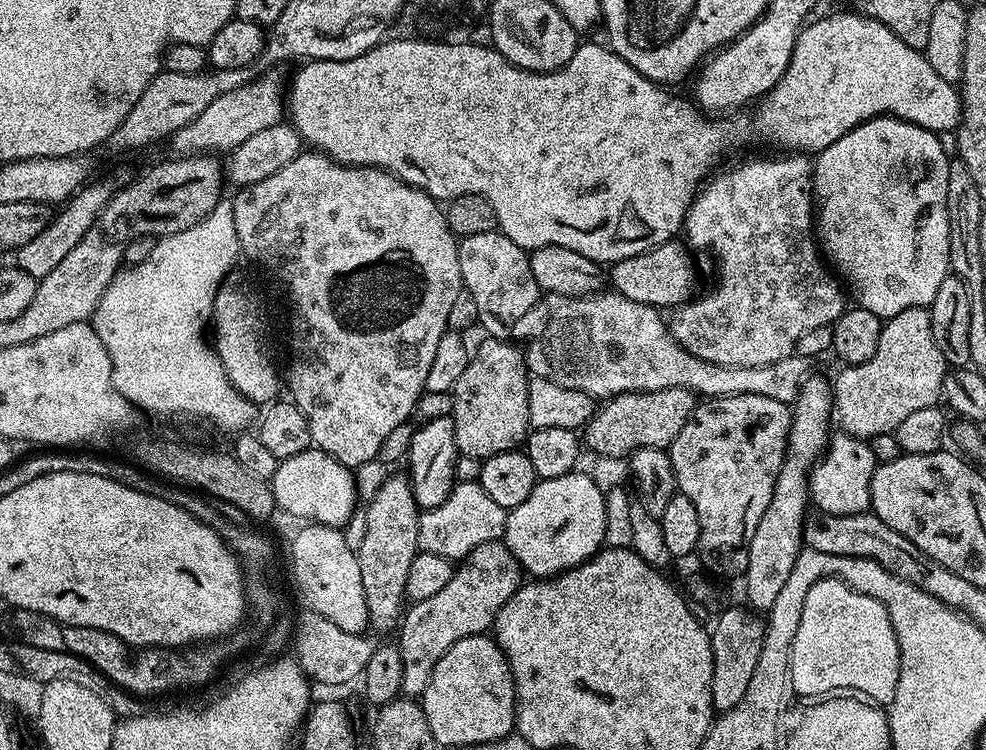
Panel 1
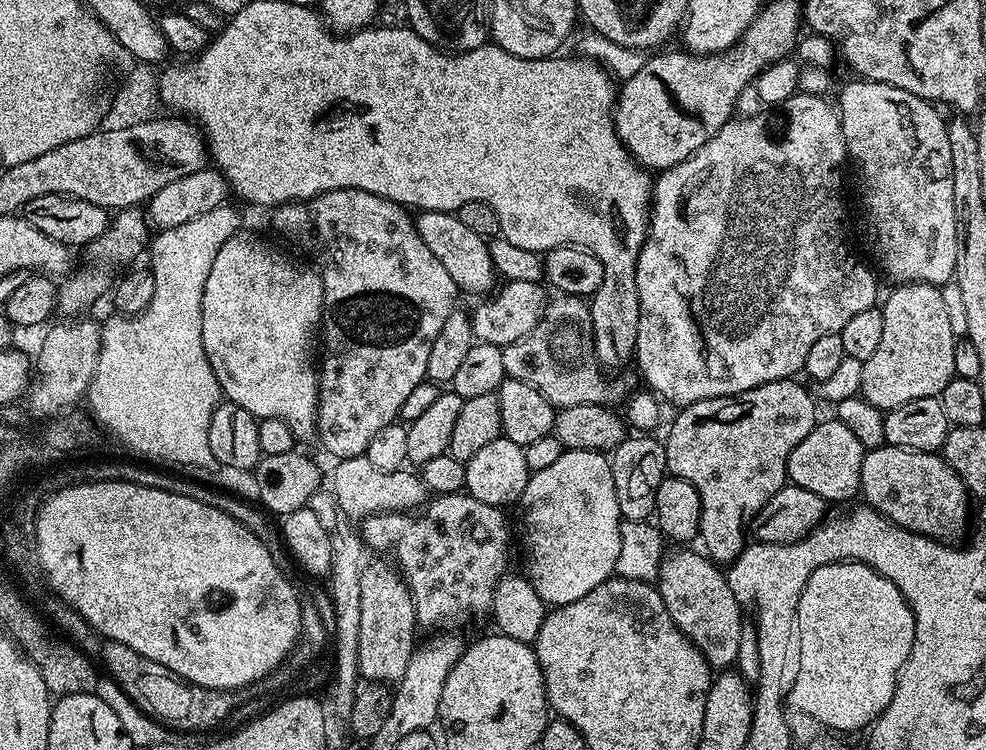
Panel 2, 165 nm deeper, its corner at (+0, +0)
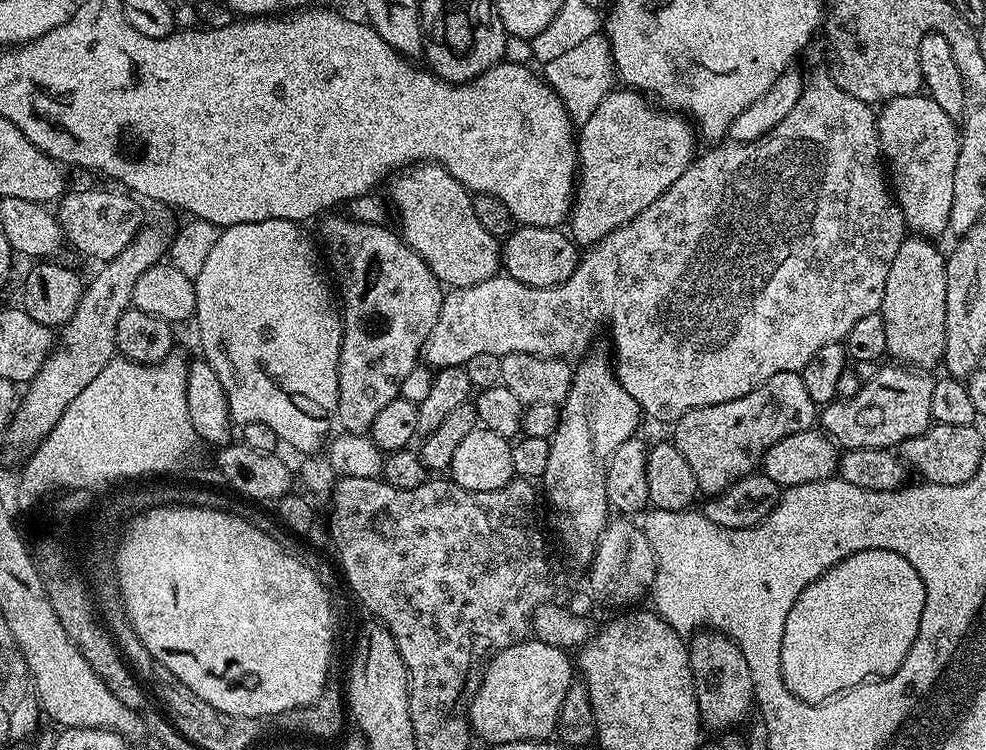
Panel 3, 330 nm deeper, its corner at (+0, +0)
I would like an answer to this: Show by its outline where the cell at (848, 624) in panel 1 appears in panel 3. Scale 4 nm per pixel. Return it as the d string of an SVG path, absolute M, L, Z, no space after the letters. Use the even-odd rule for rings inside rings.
M890 550L853 552L805 586L790 608L779 650L783 684L804 704L817 706L871 678L892 676L917 637L925 609L925 584L906 558Z

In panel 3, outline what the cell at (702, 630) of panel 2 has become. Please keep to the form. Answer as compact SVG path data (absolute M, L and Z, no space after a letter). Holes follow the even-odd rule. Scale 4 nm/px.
M700 630L691 637L688 644L690 670L694 678L694 694L698 698L700 722L705 729L713 728L713 733L724 734L735 724L743 725L754 708L750 666L742 658L742 650L733 640L721 636L715 630Z

